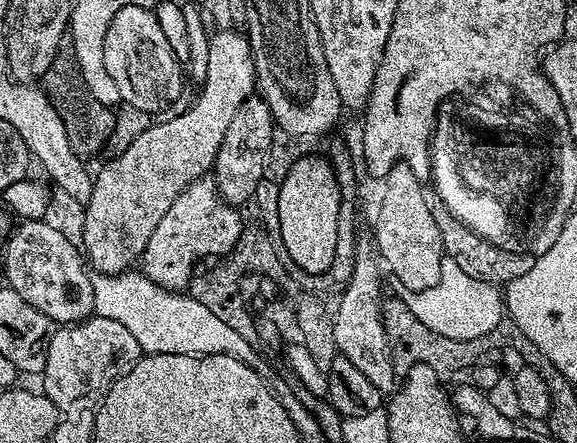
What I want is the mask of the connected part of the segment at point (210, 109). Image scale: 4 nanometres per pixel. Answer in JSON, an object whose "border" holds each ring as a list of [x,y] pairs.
{"border":[[[228,29],[219,31],[217,35],[214,33],[209,39],[207,76],[200,83],[201,95],[194,100],[193,107],[158,126],[147,127],[142,134],[140,131],[124,152],[110,157],[110,162],[101,171],[96,171],[93,191],[88,202],[84,203],[83,221],[79,226],[79,242],[83,247],[84,257],[96,273],[121,274],[140,259],[141,253],[147,248],[147,240],[151,240],[151,232],[155,232],[155,227],[159,225],[159,220],[163,220],[167,208],[175,204],[175,196],[189,190],[194,180],[204,178],[212,171],[219,144],[223,144],[223,135],[231,125],[235,112],[239,112],[239,104],[254,97],[257,74],[253,70],[253,53],[249,47],[249,39],[240,29]]]}

